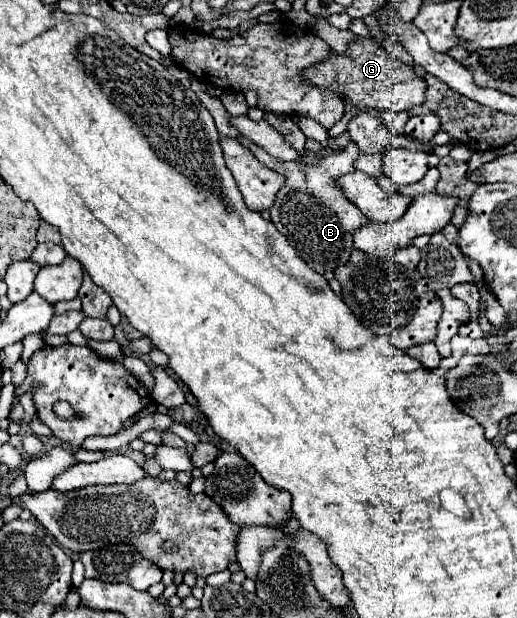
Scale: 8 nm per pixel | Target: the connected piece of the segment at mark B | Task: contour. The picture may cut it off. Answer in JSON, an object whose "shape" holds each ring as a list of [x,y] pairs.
{"shape":[[[241,137],[239,139],[243,147],[247,147],[265,167],[285,175],[287,183],[283,185],[283,189],[277,193],[277,199],[271,207],[271,221],[275,223],[275,227],[287,237],[289,245],[297,251],[297,255],[307,261],[307,265],[317,271],[317,273],[325,273],[325,271],[333,271],[339,265],[347,263],[347,257],[353,249],[353,231],[367,225],[367,217],[347,199],[347,195],[343,193],[343,189],[337,185],[339,177],[353,173],[355,167],[353,163],[359,159],[361,151],[357,149],[355,143],[349,143],[343,151],[333,153],[333,155],[325,155],[321,157],[315,165],[305,165],[301,161],[279,161],[275,157],[271,157],[263,147],[259,147],[257,143],[253,143],[251,139]]]}

